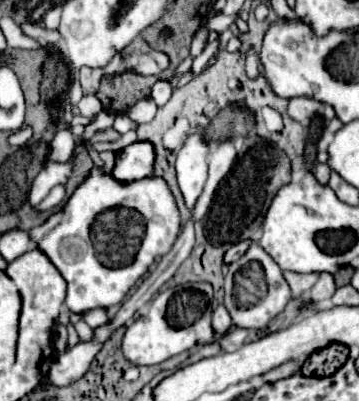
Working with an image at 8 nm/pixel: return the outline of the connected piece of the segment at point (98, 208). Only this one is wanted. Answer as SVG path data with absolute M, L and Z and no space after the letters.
M93 167L65 209L29 231L29 239L43 251L67 281L65 305L71 313L119 305L137 279L147 273L155 257L165 255L181 231L175 199L161 177L119 183Z

